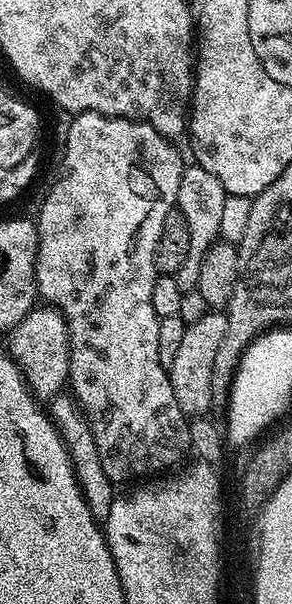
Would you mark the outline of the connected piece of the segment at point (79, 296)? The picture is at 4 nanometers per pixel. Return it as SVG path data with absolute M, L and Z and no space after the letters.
M78 112L69 121L69 129L63 137L65 144L66 172L54 182L41 204L41 213L35 216L37 225L37 262L35 278L37 295L46 305L58 309L69 327L69 383L71 394L76 398L93 428L95 446L99 448L99 458L103 464L103 474L115 486L125 486L130 482L141 482L156 477L186 459L189 447L189 420L184 410L175 402L175 390L171 390L169 373L159 362L159 318L155 306L151 306L151 289L159 275L155 266L157 243L163 230L163 222L169 212L174 211L179 190L179 178L183 178L186 161L181 161L181 152L172 140L166 140L159 130L155 130L144 120L126 120L123 116L104 116L98 112Z

